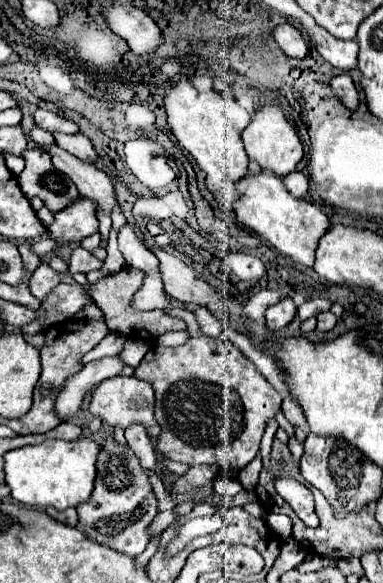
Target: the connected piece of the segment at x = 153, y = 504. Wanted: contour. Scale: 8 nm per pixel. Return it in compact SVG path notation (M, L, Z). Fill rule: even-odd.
M107 436L97 458L95 488L87 502L77 506L77 528L91 540L115 548L127 556L139 556L149 544L149 524L157 514L157 498L149 482L147 470L127 444L119 444L113 436Z

